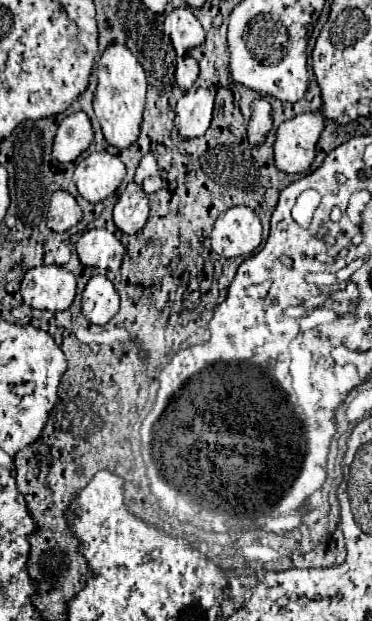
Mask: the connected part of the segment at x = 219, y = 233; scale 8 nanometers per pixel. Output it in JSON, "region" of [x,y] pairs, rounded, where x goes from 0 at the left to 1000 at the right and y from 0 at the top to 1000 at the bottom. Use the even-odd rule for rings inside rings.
{"region":[[[664,332],[616,335],[594,351],[583,351],[567,396],[583,409],[605,415],[664,412],[702,393],[702,357],[691,345]]]}

